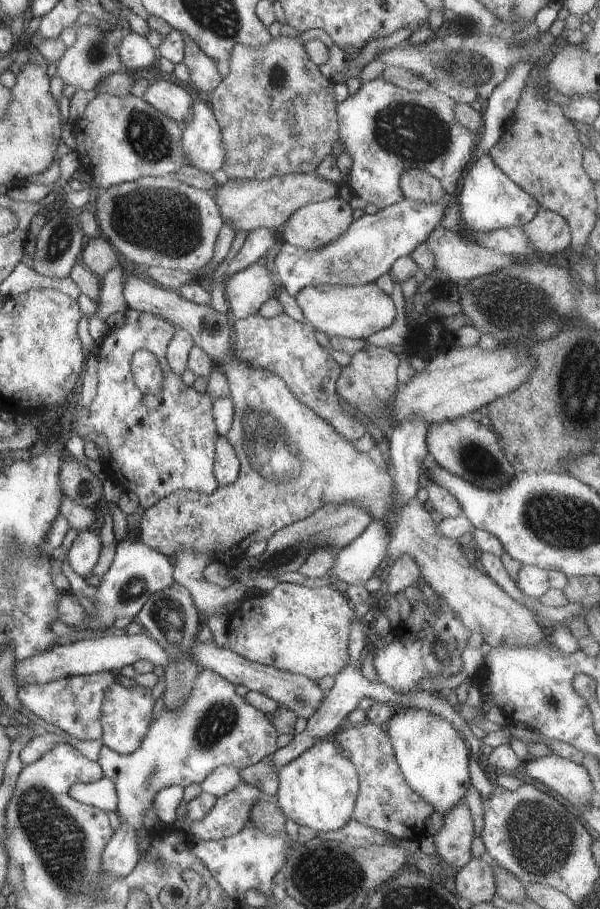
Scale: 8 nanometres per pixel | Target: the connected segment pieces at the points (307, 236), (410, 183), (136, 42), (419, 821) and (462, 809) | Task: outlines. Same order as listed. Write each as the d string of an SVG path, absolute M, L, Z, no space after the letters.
M340 196L332 197L317 203L310 203L299 208L285 222L280 229L280 238L283 243L288 243L304 250L316 250L336 240L352 224L353 210L349 201Z
M406 169L401 172L400 188L406 199L423 203L438 203L445 197L441 182L420 169Z
M127 32L118 46L117 53L124 69L128 72L140 70L140 68L154 68L152 62L158 57L157 51L146 37L133 32Z
M366 721L354 728L340 729L333 737L341 750L348 752L348 758L359 774L360 790L352 813L353 818L392 835L394 839L420 841L427 837L427 820L436 810L426 799L411 790L397 763L390 735L380 726Z
M460 801L444 813L444 822L439 833L434 835L436 852L454 868L466 866L473 856L470 846L475 838L474 825L469 806Z

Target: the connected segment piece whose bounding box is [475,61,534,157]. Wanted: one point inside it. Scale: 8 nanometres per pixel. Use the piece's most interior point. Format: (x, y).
(501, 103)

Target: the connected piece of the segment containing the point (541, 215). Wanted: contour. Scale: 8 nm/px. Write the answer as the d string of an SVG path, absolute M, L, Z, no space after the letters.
M540 209L534 218L521 226L536 256L564 252L571 246L571 230L563 216Z

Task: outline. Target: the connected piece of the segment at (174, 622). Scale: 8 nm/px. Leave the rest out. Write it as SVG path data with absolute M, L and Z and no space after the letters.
M175 582L172 586L153 594L134 620L146 628L147 634L161 644L169 656L163 675L166 688L164 696L161 697L164 700L164 708L176 711L183 699L191 693L195 679L203 671L203 668L197 665L191 657L191 649L197 642L202 628L203 619L200 612L189 590Z

